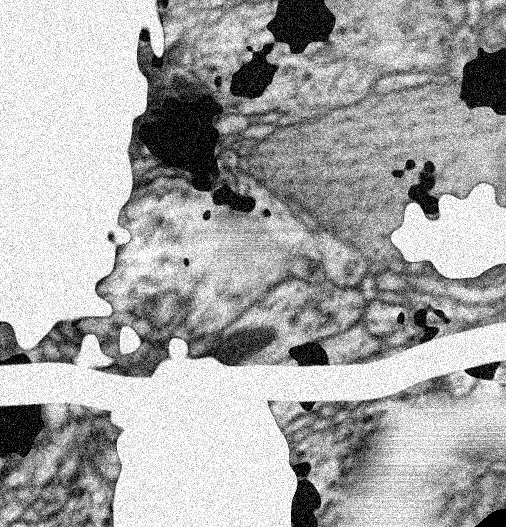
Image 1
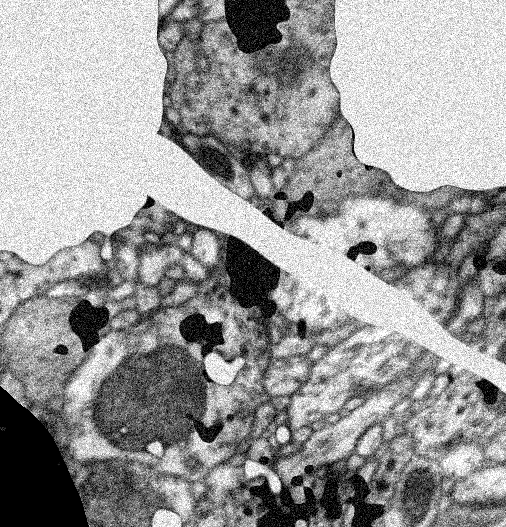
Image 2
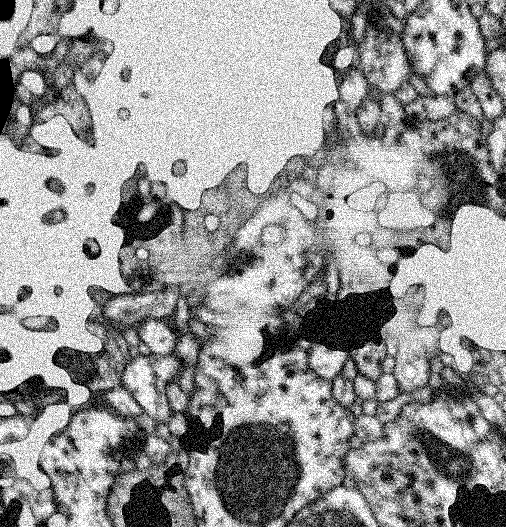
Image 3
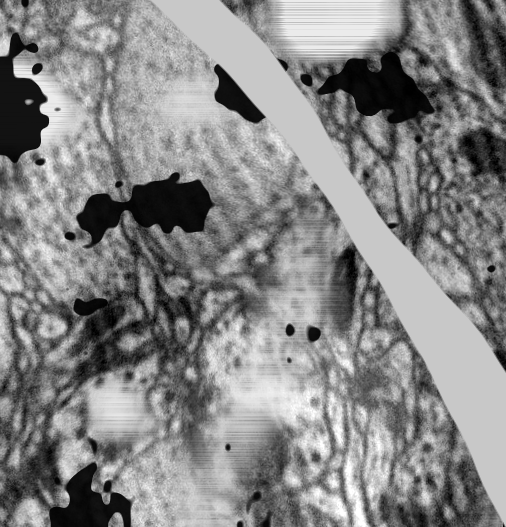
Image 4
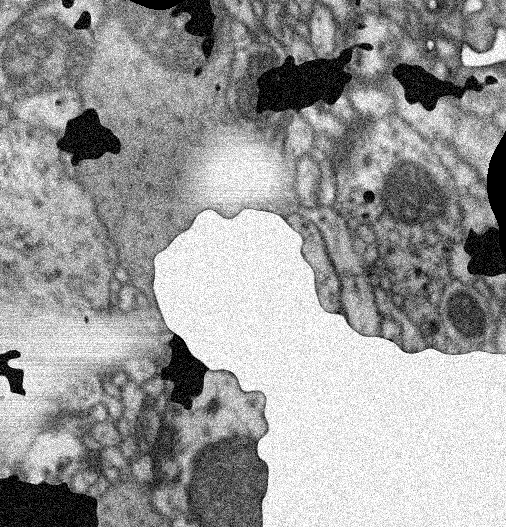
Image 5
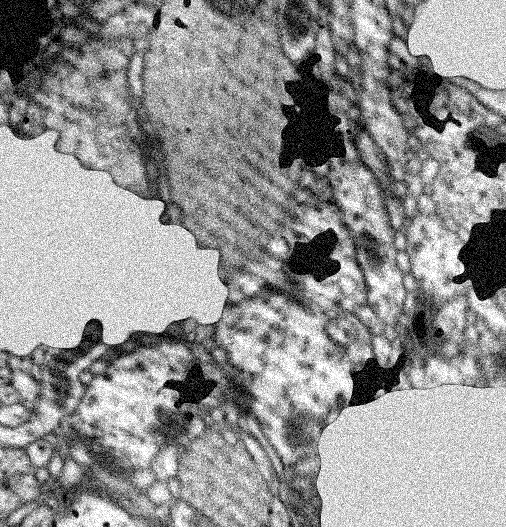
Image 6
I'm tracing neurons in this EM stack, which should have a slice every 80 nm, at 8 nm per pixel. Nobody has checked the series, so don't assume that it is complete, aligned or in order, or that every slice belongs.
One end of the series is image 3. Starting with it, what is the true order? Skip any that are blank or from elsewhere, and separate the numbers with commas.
3, 2, 5, 1, 4, 6

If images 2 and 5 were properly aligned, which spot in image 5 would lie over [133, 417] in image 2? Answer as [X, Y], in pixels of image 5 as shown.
[239, 511]

